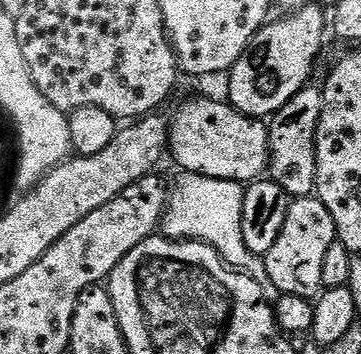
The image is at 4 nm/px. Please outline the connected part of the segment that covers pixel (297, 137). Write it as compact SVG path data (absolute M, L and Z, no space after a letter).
M308 86L300 90L281 110L270 117L269 136L270 179L291 198L307 198L315 190L315 131L319 125L323 96L318 87Z

